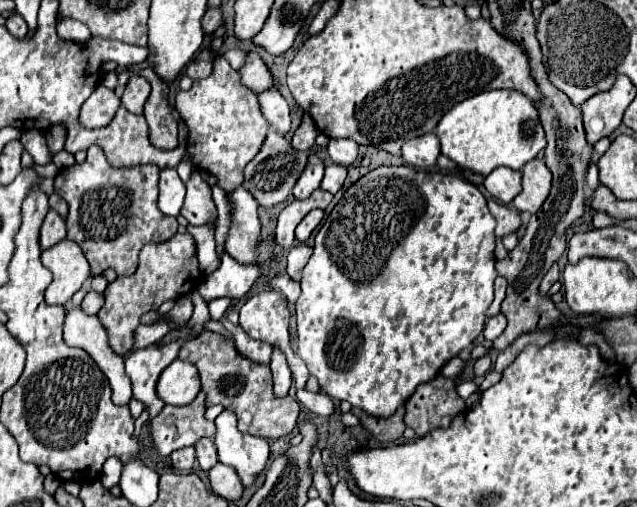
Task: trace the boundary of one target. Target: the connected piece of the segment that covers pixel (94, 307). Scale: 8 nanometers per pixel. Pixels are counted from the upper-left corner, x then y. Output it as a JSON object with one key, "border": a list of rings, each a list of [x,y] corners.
{"border":[[[90,291],[82,301],[82,311],[88,313],[88,315],[96,315],[102,309],[102,305],[104,305],[104,295]]]}

